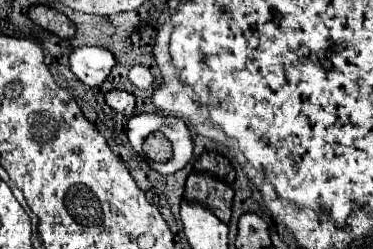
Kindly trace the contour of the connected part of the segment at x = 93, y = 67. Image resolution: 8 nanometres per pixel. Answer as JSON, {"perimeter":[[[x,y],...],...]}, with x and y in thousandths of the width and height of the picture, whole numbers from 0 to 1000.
{"perimeter":[[[206,189],[185,229],[190,285],[239,349],[265,349],[292,309],[303,253],[298,205],[276,189]]]}

